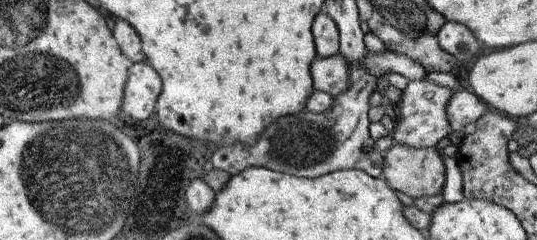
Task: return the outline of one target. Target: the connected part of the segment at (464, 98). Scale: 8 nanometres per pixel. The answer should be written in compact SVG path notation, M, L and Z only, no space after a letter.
M461 88L447 102L447 120L452 131L463 130L467 124L477 123L488 108L475 94Z

